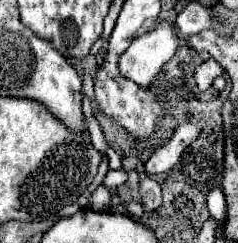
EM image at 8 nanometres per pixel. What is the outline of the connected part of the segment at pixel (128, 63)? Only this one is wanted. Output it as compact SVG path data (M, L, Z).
M161 22L155 30L131 42L119 60L119 72L141 88L151 88L161 68L175 54L177 40L175 24Z

